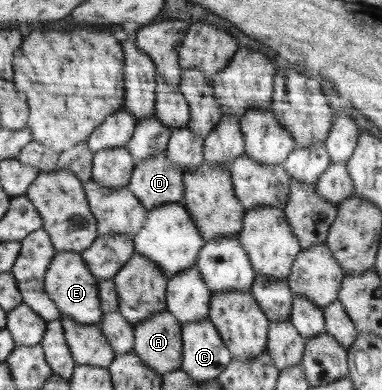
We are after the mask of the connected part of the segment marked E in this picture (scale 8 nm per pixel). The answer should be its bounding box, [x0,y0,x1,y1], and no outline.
[44,252,103,324]

